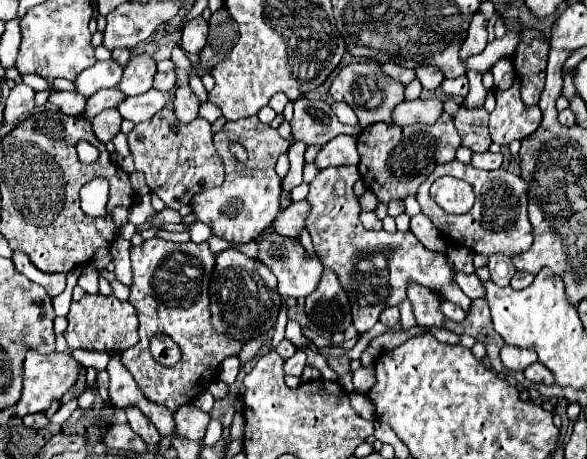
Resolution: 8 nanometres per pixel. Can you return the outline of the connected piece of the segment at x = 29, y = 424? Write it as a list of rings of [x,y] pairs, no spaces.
[[[53,403],[51,407],[49,407],[49,411],[41,411],[41,413],[33,413],[33,415],[25,415],[23,417],[23,425],[27,427],[27,429],[43,429],[47,423],[49,423],[49,419],[53,417],[53,413],[59,409],[59,405],[61,403]]]

